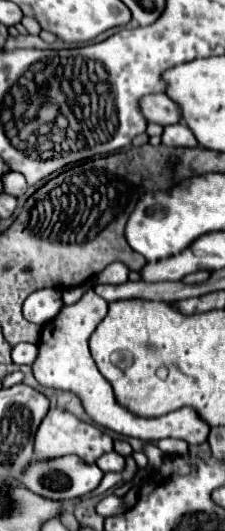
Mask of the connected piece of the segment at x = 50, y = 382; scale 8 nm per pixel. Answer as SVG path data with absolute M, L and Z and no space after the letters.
M89 289L77 303L63 307L55 319L43 325L41 341L39 341L39 357L33 363L33 375L43 387L73 391L79 395L81 403L85 403L87 415L101 427L111 429L125 437L137 437L143 441L159 441L165 437L185 439L189 445L201 445L207 441L209 425L197 415L193 407L181 407L177 411L171 411L163 417L139 417L131 413L127 407L119 405L113 393L111 383L101 375L97 369L91 351L89 351L89 337L97 329L108 311L108 303Z

